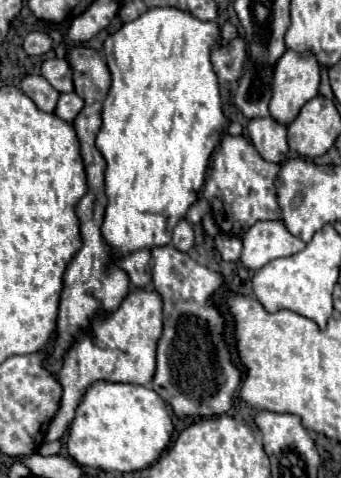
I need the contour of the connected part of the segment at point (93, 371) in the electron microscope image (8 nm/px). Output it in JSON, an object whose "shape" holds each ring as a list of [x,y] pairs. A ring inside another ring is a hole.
{"shape":[[[131,289],[115,313],[107,315],[105,319],[95,319],[91,329],[77,337],[65,355],[59,377],[63,385],[61,407],[51,421],[43,443],[51,443],[65,435],[75,417],[75,409],[85,395],[85,389],[95,381],[119,381],[135,385],[151,383],[155,375],[155,349],[161,337],[161,305],[161,297],[155,291]]]}

